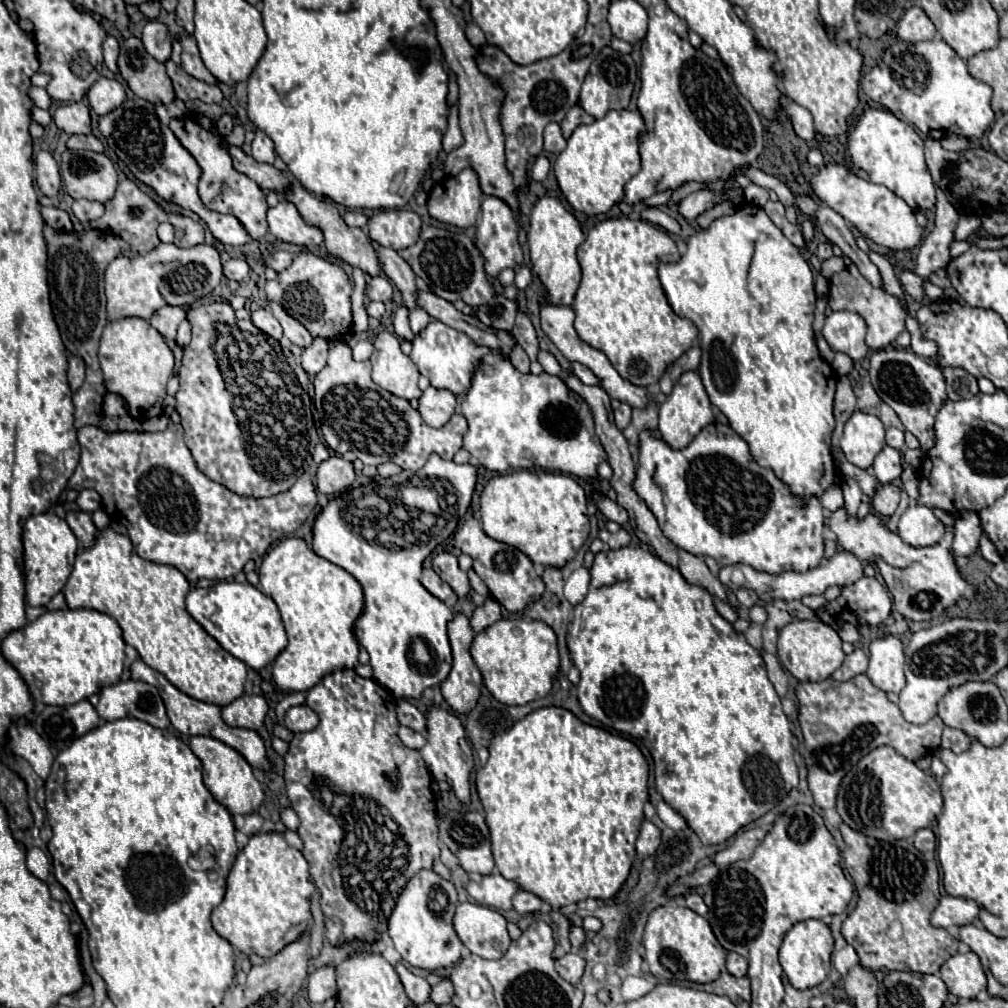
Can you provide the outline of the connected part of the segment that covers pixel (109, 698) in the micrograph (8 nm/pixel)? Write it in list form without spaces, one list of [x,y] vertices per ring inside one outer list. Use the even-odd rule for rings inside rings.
[[[134,679],[104,687],[100,691],[96,711],[104,721],[134,717],[158,729],[166,729],[170,725],[160,693],[152,685]]]

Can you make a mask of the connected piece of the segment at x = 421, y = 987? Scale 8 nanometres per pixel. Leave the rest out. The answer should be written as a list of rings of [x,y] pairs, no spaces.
[[[402,963],[396,967],[396,971],[398,971],[400,979],[402,979],[402,985],[404,985],[404,989],[406,989],[406,995],[408,995],[416,1005],[422,1005],[422,1003],[426,1003],[426,1001],[430,999],[432,987],[430,987],[430,983],[428,983],[424,977],[418,977],[418,975],[410,973]]]

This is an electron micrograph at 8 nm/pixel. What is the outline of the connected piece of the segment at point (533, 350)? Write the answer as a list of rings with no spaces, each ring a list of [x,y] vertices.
[[[518,311],[516,317],[516,325],[512,329],[512,335],[518,339],[518,345],[522,345],[530,357],[530,371],[534,375],[542,373],[542,365],[536,361],[536,355],[538,355],[538,339],[536,339],[536,331],[530,323],[530,317],[524,313],[524,311]]]

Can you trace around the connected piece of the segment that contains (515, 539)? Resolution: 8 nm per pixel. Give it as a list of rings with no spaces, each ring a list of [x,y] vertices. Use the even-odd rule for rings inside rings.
[[[514,471],[492,477],[480,495],[484,533],[526,553],[532,563],[562,569],[590,533],[586,495],[578,481],[564,473]]]

